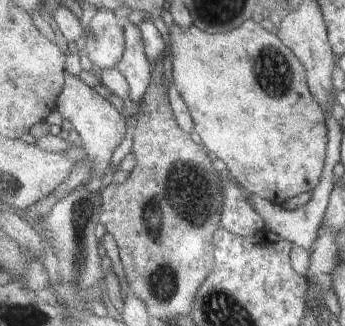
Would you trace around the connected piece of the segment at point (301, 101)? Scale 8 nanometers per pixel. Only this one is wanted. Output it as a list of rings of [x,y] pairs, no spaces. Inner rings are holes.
[[[247,20],[243,26],[236,30],[231,30],[224,34],[207,33],[191,26],[189,30],[183,30],[177,25],[170,27],[170,45],[168,50],[172,54],[172,76],[176,88],[186,104],[194,123],[194,131],[202,140],[201,145],[219,162],[225,162],[233,174],[233,178],[245,188],[245,192],[254,193],[264,199],[274,200],[283,204],[287,198],[305,194],[305,192],[314,192],[319,186],[325,167],[325,158],[328,153],[328,125],[325,122],[325,112],[323,106],[317,102],[317,96],[313,94],[309,87],[309,76],[307,68],[303,62],[297,58],[296,54],[288,48],[275,33],[267,32],[259,22]]]

